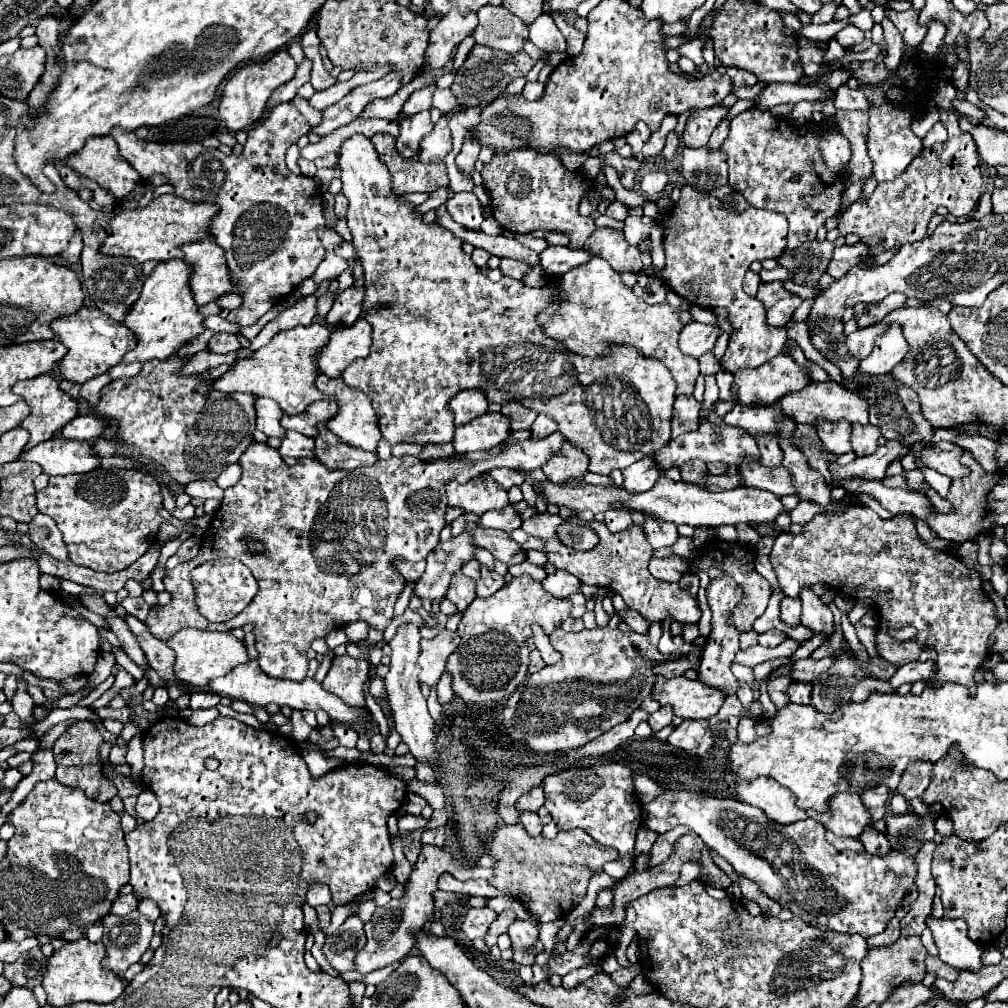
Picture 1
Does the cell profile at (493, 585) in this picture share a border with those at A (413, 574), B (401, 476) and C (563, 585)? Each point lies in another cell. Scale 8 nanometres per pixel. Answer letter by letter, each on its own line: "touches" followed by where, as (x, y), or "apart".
A: apart
B: apart
C: apart

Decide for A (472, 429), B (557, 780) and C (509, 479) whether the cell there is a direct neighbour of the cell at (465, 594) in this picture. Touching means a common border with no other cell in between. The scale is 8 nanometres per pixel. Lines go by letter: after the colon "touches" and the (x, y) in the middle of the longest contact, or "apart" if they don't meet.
A: apart
B: apart
C: apart

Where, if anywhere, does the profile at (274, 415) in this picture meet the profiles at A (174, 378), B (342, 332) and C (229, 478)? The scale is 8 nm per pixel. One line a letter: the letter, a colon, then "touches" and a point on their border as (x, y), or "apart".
A: touches (255, 412)
B: apart
C: apart

